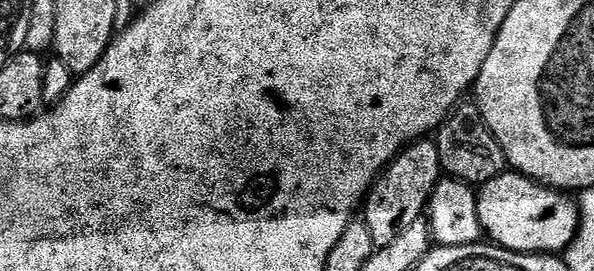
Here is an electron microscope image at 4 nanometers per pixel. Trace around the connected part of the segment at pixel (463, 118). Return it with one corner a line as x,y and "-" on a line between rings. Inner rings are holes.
475,104
457,105
440,126
434,140
438,147
440,168
453,181
464,181
467,185
479,187
505,172
506,162
502,147

